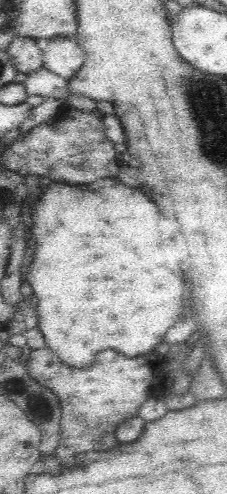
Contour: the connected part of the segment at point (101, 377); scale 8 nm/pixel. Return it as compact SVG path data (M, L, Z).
M49 346L31 350L24 363L26 370L39 385L52 391L61 405L61 440L54 454L63 467L72 468L83 454L117 446L117 426L123 419L137 415L151 387L159 383L153 371L155 361L152 354L123 357L113 349L105 349L89 367L65 373L65 365L52 354Z

